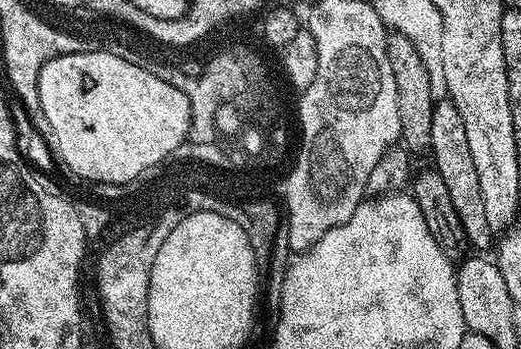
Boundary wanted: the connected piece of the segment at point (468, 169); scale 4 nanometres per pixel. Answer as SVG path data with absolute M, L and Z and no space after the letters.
M448 98L436 101L433 107L429 152L433 156L432 167L439 178L443 178L451 203L455 206L455 214L459 214L466 245L478 253L488 253L488 248L490 251L495 244L494 229L487 222L483 190L479 187L479 174L475 171L475 158L471 158L471 146L467 146L467 129L463 127L463 118L459 118L459 110L455 110L453 101Z

